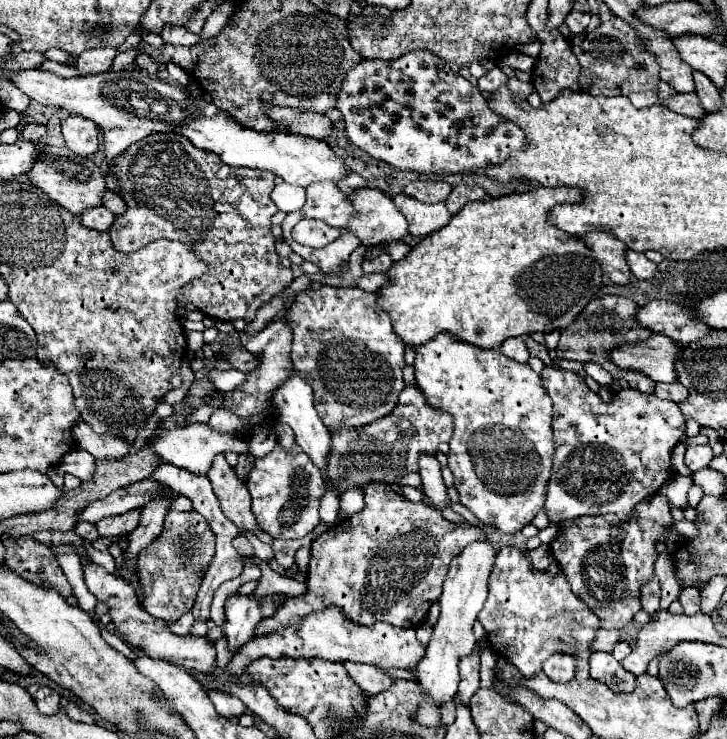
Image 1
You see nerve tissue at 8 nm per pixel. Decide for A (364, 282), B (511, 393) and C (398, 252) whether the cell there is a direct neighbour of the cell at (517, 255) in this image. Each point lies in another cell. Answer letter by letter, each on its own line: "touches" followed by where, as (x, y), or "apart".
A: touches (387, 282)
B: touches (459, 340)
C: touches (405, 255)

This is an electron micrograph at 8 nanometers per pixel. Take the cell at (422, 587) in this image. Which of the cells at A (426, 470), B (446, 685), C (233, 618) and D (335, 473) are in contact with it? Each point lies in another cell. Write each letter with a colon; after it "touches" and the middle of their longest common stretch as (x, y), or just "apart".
A: touches (434, 508)
B: touches (451, 561)
C: touches (258, 626)
D: touches (377, 482)

